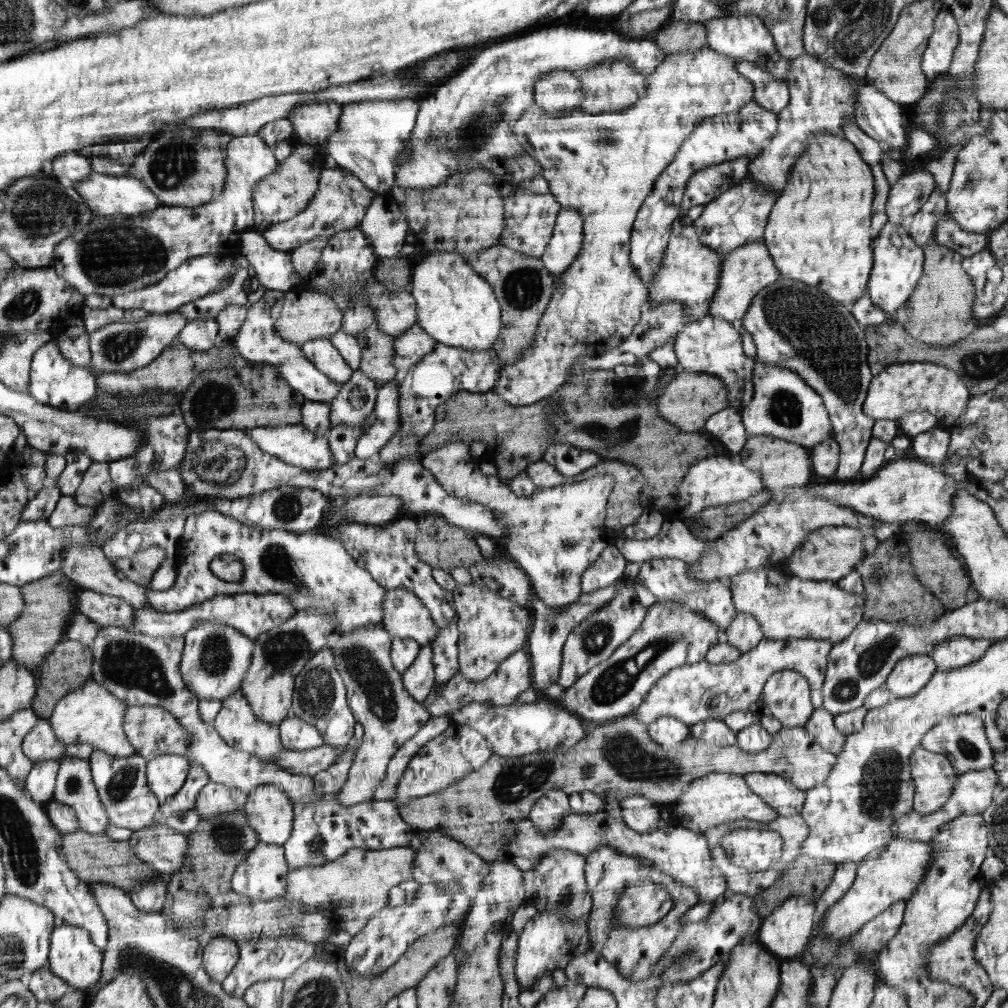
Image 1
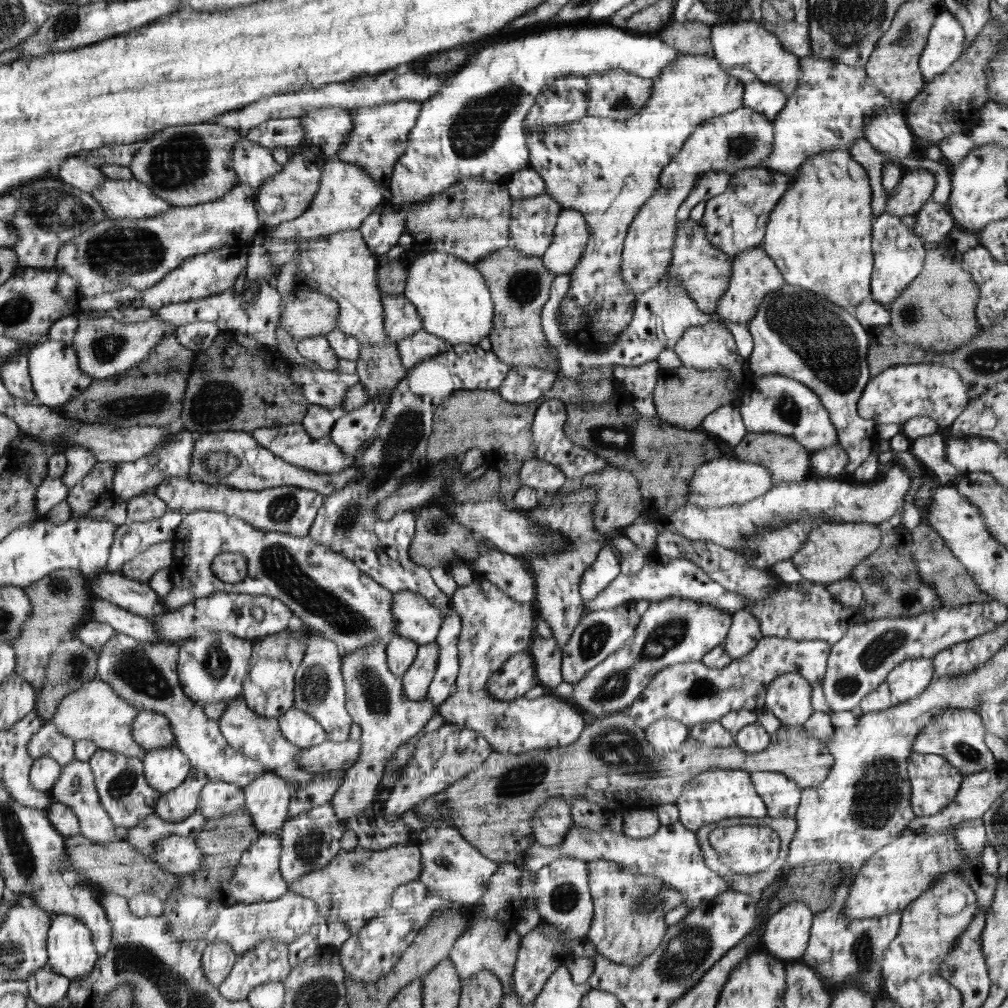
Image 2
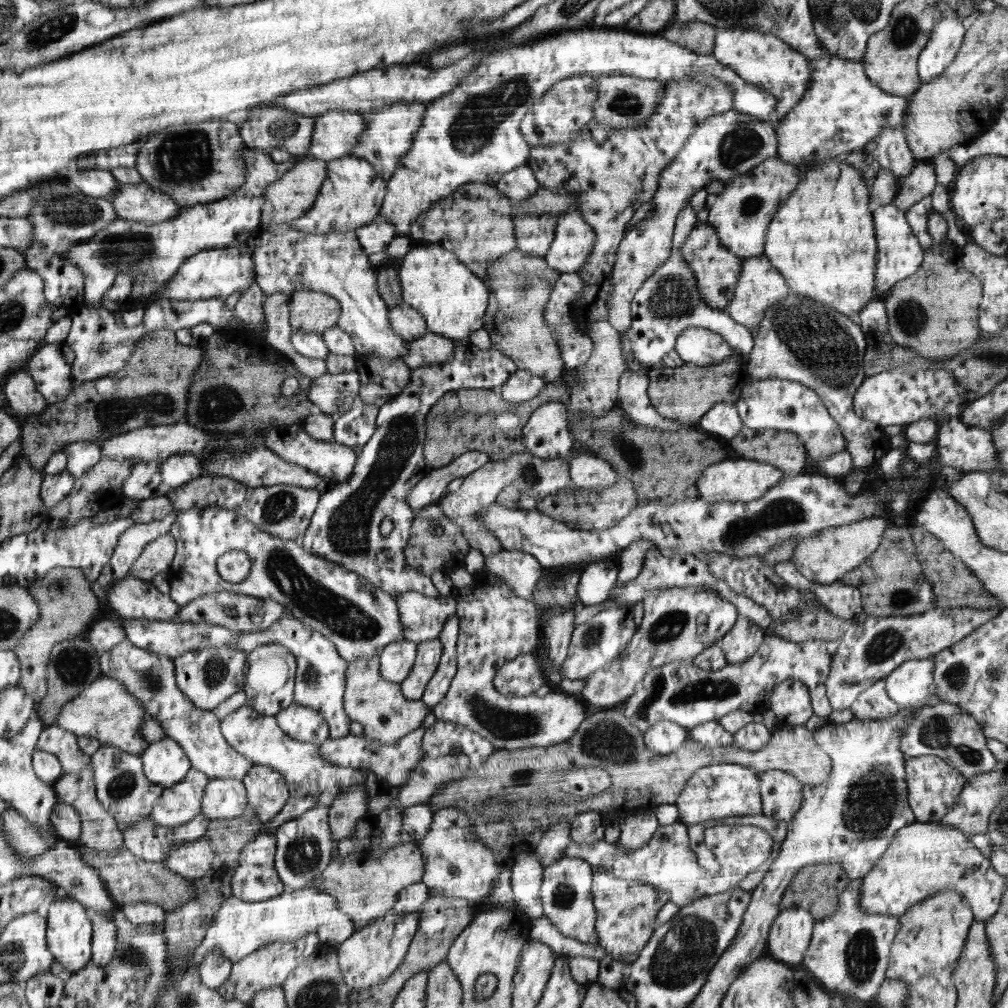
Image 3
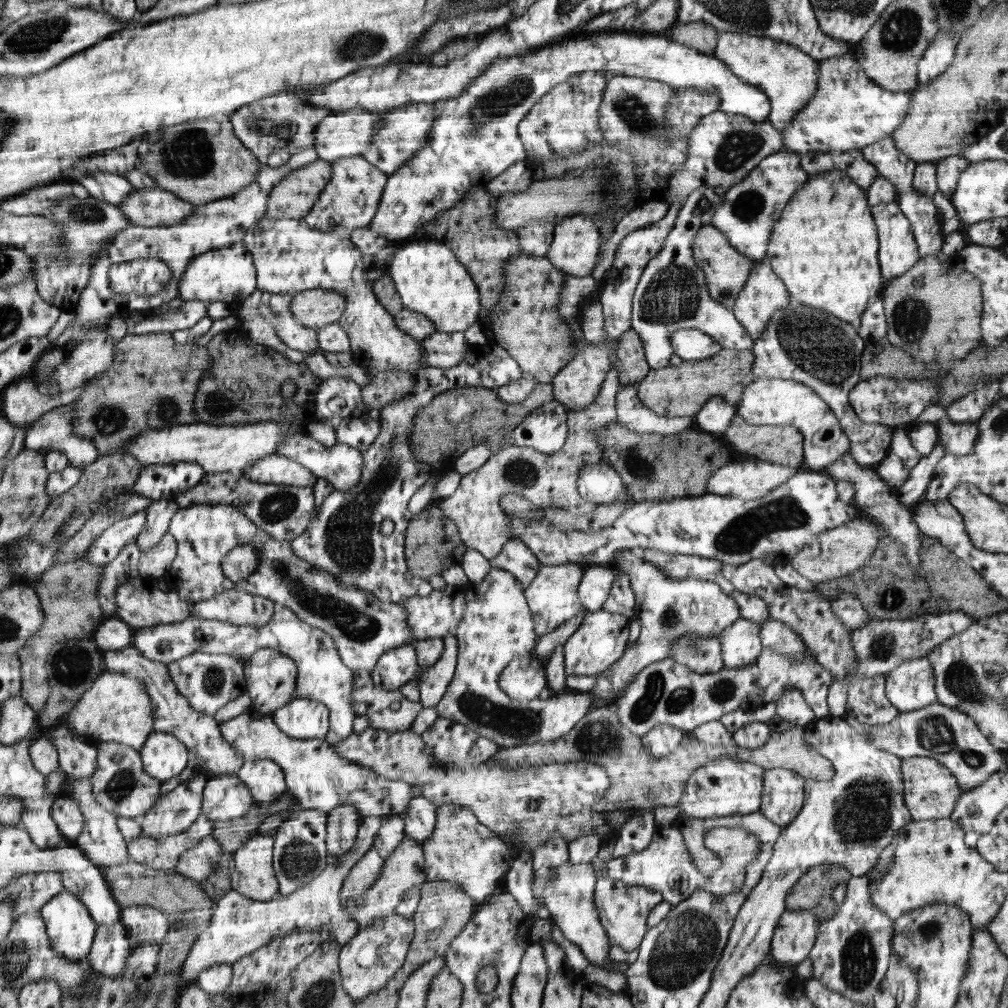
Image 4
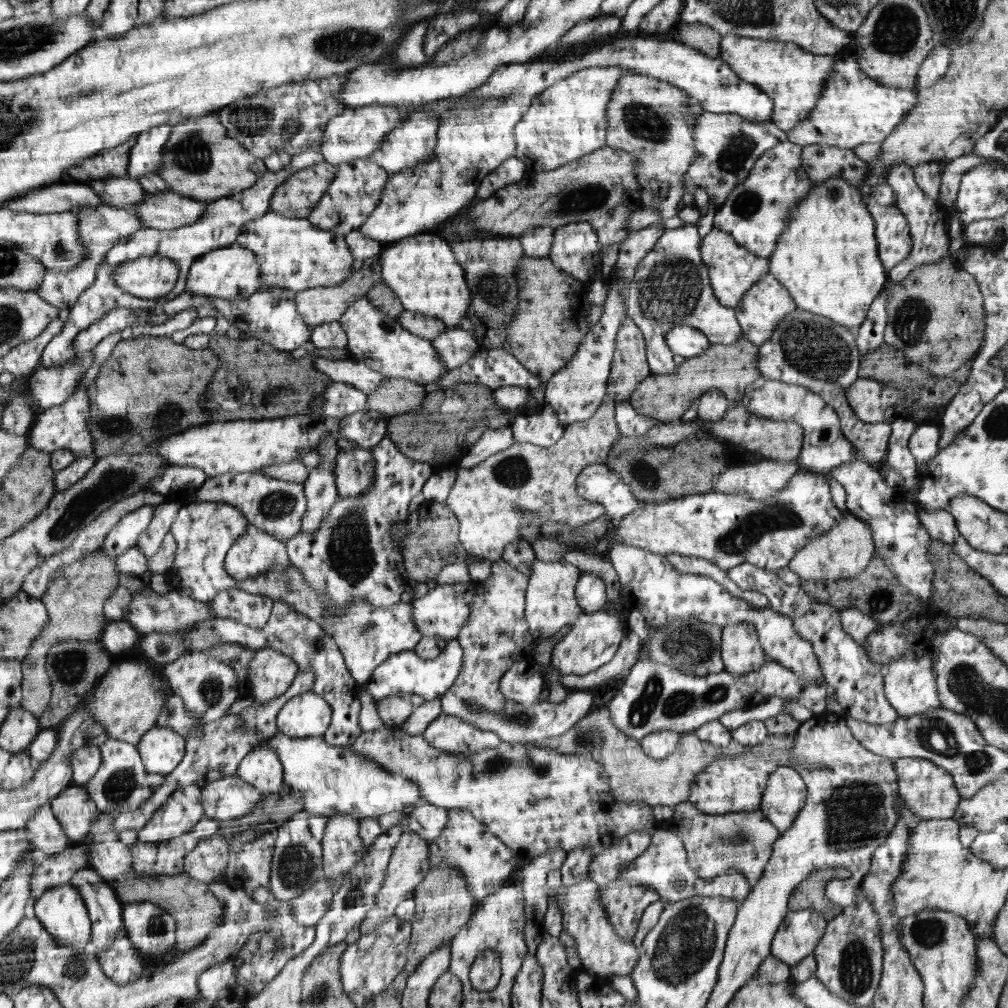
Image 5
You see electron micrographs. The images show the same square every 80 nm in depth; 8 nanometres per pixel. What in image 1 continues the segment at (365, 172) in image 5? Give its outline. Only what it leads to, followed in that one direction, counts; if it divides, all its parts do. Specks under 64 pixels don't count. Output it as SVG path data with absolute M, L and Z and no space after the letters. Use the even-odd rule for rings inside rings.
M324 168L319 179L319 188L308 207L294 219L270 226L262 233L273 249L290 253L293 249L319 236L336 235L340 231L358 228L366 218L367 210L375 201L377 194L348 169Z

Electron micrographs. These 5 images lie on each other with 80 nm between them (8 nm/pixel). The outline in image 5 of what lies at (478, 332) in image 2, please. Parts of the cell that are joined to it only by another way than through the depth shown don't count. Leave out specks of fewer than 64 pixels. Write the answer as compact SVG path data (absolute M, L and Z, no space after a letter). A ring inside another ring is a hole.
M431 231L420 232L385 243L379 258L383 284L401 300L406 311L439 318L448 329L460 328L460 320L470 314L471 289L463 267L446 239Z

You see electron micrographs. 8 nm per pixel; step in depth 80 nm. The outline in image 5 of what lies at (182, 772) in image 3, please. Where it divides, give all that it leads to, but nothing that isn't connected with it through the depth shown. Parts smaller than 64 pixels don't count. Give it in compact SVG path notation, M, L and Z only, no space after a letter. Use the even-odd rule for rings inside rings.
M155 725L137 744L148 772L168 776L186 754L186 740L166 725Z

